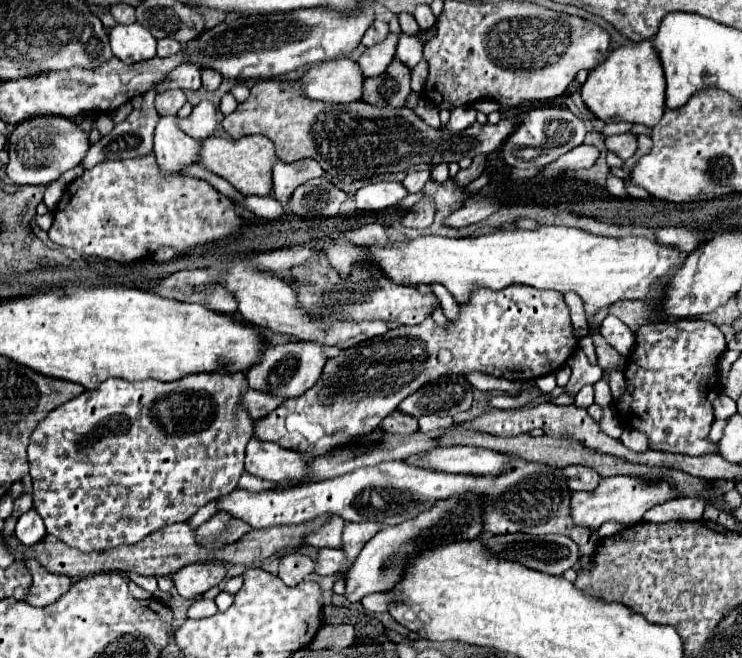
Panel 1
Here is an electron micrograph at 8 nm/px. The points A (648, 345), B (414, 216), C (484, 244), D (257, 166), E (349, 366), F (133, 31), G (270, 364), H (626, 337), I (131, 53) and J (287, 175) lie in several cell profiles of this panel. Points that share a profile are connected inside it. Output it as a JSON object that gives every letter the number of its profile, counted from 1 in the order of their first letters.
{"A":1,"B":2,"C":3,"D":4,"E":5,"F":6,"G":7,"H":8,"I":6,"J":9}

